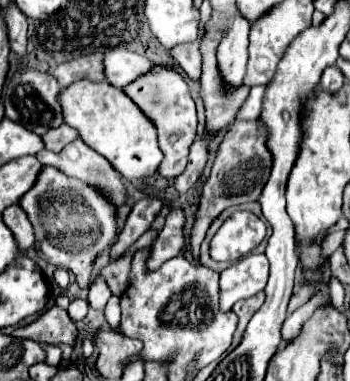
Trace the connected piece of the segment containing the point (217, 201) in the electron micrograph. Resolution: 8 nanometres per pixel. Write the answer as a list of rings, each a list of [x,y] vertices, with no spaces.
[[[237,121],[231,125],[231,129],[221,139],[217,153],[215,153],[213,167],[211,167],[211,175],[201,187],[201,199],[199,199],[199,207],[197,207],[195,221],[193,221],[191,235],[189,235],[189,249],[195,261],[199,261],[199,245],[205,239],[209,225],[221,211],[233,205],[259,199],[263,185],[267,183],[269,171],[271,171],[271,155],[265,147],[265,137],[267,137],[267,131],[261,123],[257,129],[257,121]]]

